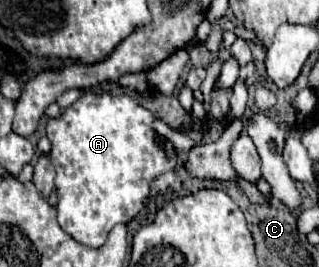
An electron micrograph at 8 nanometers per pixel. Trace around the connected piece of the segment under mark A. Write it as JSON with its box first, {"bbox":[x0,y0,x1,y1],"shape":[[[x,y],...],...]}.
{"bbox":[46,88,180,248],"shape":[[[86,88],[72,106],[60,112],[60,118],[50,118],[46,122],[46,136],[52,142],[50,158],[56,168],[54,188],[58,194],[58,224],[76,242],[88,248],[104,246],[116,224],[128,224],[144,210],[154,178],[178,168],[180,160],[176,150],[166,150],[164,138],[154,128],[156,120],[160,120],[158,112],[144,108],[126,94],[94,92],[92,88]]]}

